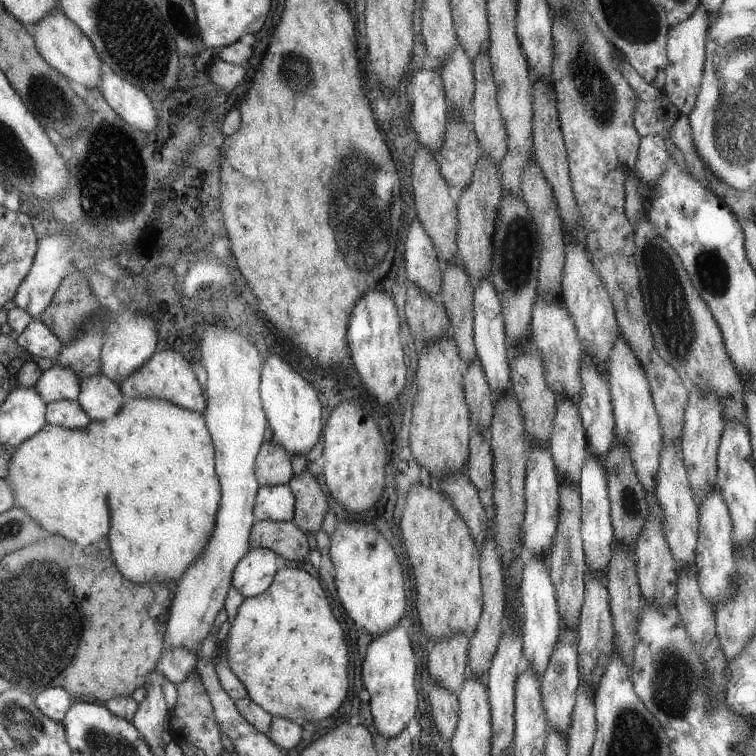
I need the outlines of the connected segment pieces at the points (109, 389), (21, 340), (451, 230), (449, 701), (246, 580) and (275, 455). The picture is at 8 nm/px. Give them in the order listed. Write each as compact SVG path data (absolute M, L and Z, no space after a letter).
M97 374L81 380L76 401L91 421L102 421L121 410L125 397L114 381Z
M32 317L25 330L18 334L15 342L30 355L41 356L51 362L56 362L56 356L63 346L38 317Z
M422 145L417 147L412 158L410 178L416 219L421 223L427 236L430 236L437 258L444 265L456 256L455 234L458 234L458 216L455 216L455 202L449 198L448 184L441 176L438 164L431 156L431 150Z
M433 684L427 694L433 720L437 730L441 732L441 738L447 742L453 736L458 717L458 700L455 693Z
M257 547L250 549L233 570L231 586L244 598L261 594L273 582L277 572L275 553Z
M275 440L263 443L255 460L254 475L259 487L289 483L293 476L288 452Z

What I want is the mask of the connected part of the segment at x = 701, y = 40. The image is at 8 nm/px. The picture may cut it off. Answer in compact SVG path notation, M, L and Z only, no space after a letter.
M699 2L699 6L689 18L669 28L666 38L666 80L662 91L667 95L673 108L678 109L681 115L689 116L697 102L702 74L705 70L705 42L708 26L709 13L706 12L705 5Z

